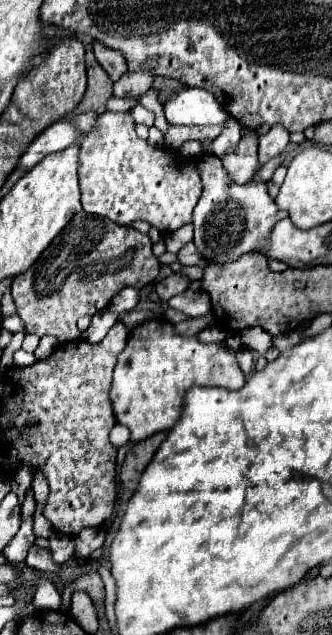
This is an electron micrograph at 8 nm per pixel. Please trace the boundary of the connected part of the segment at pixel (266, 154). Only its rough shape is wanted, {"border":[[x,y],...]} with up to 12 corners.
{"border":[[274,124],[258,138],[260,166],[288,146],[288,130]]}

